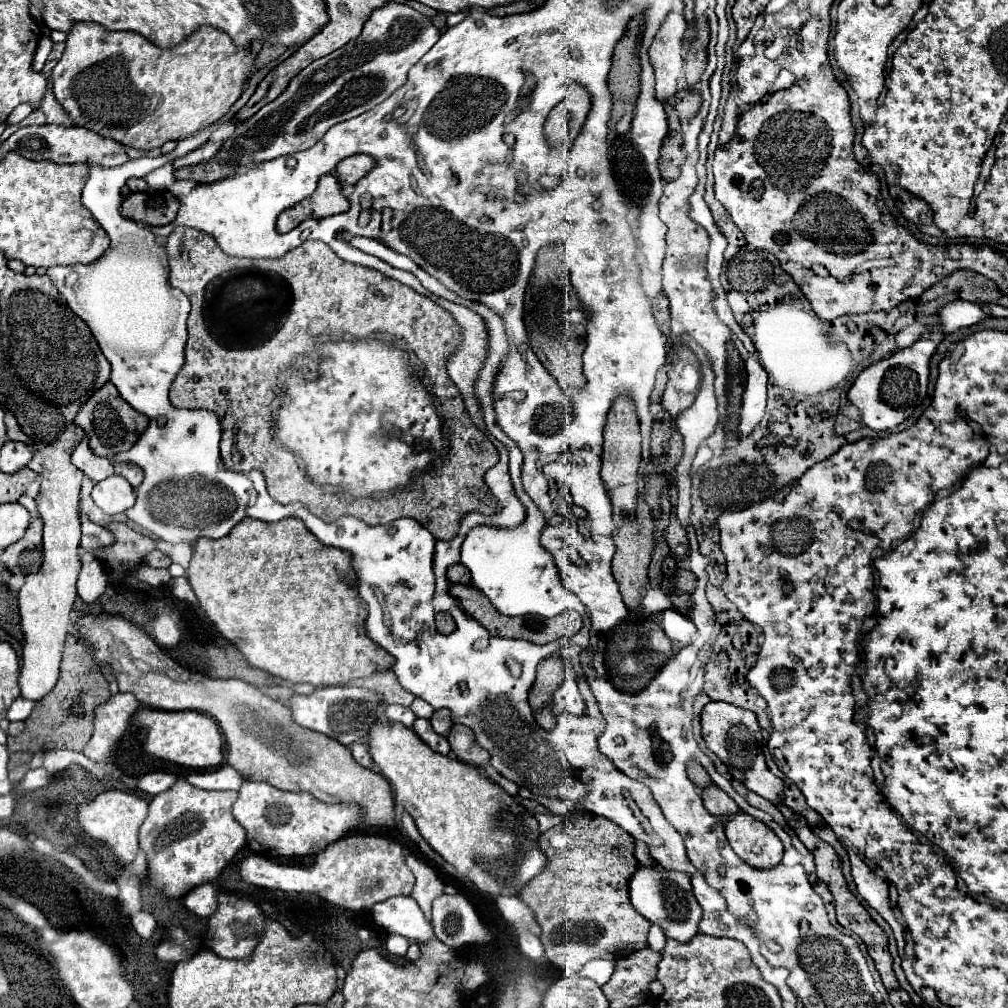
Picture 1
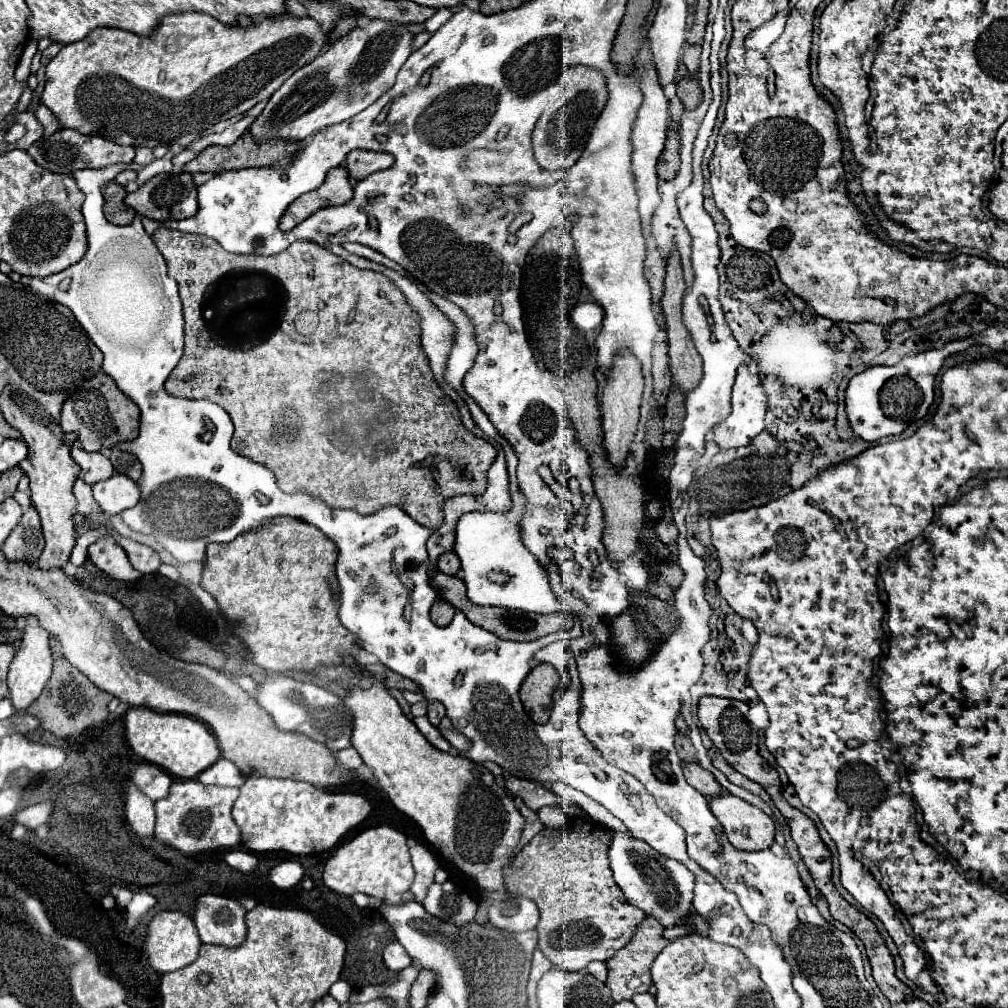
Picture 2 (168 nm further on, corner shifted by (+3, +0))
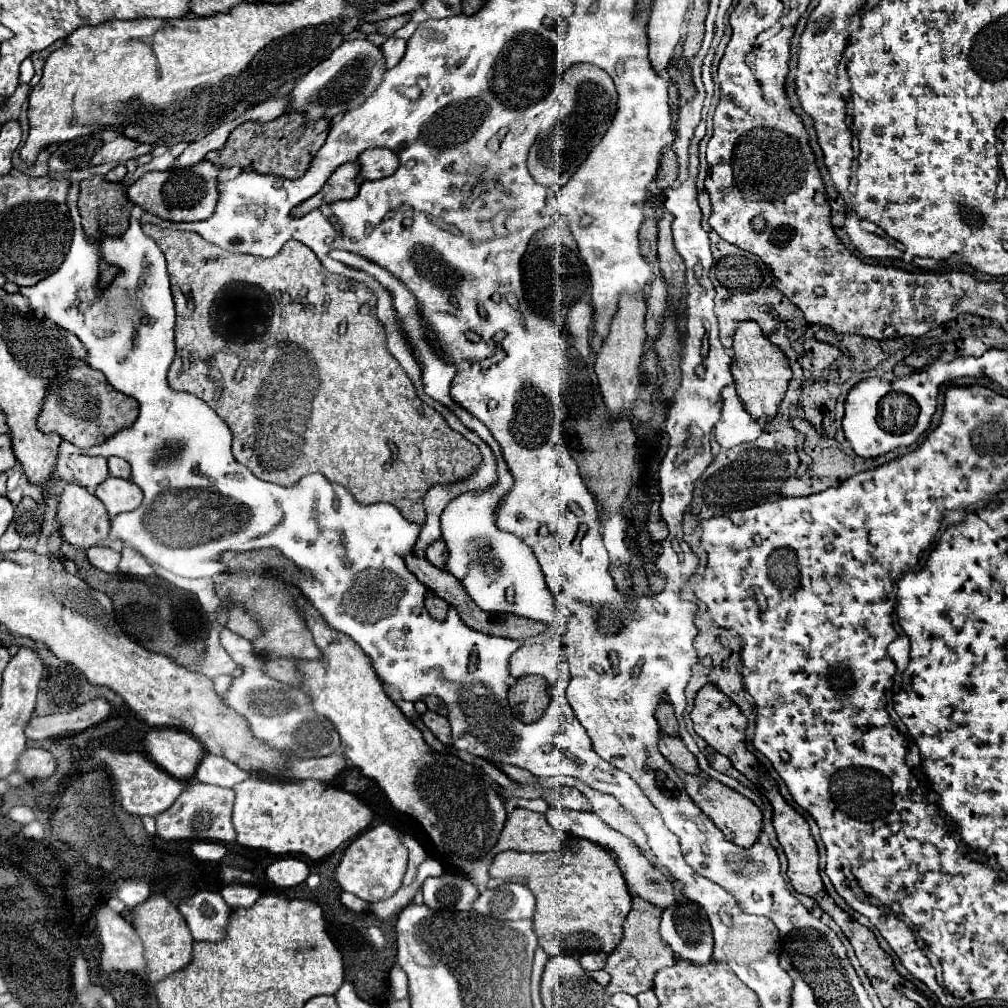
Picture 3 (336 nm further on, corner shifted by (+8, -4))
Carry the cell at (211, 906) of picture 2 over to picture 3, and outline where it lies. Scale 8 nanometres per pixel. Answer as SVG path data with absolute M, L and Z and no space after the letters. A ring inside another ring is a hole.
M197 891L179 903L179 911L195 941L221 941L231 907L217 891Z

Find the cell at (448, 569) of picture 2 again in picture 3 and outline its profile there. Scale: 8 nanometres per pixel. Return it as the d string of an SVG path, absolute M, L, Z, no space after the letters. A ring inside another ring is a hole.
M439 539L439 541L433 541L427 549L425 549L425 557L433 563L433 565L437 565L437 567L445 567L445 563L447 563L447 547L445 547L445 541L443 539Z

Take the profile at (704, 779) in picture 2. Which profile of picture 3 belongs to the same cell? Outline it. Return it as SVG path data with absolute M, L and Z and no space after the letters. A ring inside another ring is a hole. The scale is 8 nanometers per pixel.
M661 735L659 737L659 751L663 757L683 773L699 773L695 755L685 747L681 737L677 735Z

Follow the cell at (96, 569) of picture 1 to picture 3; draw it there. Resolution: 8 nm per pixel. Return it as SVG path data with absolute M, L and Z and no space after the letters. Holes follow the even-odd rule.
M67 483L63 487L57 523L63 539L83 549L97 545L109 535L109 515L105 505L77 483Z

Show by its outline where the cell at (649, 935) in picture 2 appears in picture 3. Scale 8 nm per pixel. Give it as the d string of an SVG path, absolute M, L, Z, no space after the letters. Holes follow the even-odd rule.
M633 895L633 907L623 923L623 939L607 957L605 971L611 975L611 983L605 987L607 995L615 995L619 991L625 991L629 995L639 995L641 991L649 991L653 989L655 973L675 963L673 951L659 935L661 913L663 913L661 907L655 907L649 901Z

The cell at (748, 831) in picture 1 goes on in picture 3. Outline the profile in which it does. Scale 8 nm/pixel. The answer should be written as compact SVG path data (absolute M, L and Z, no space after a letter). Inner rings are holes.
M703 771L697 775L683 775L683 783L685 783L685 791L689 793L689 797L723 831L725 839L729 839L731 843L735 843L739 847L751 847L759 839L763 815L751 799L747 799L745 795L733 791L731 787L719 783L717 779L711 779Z

